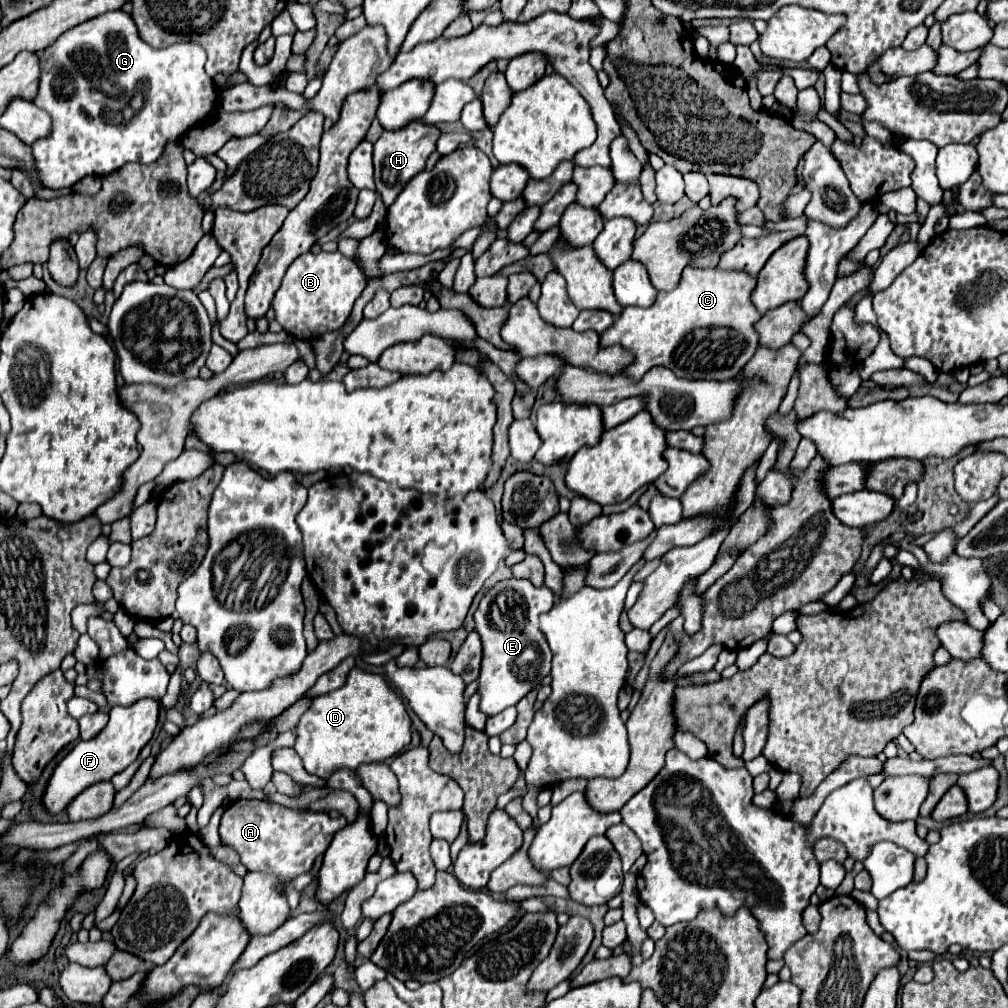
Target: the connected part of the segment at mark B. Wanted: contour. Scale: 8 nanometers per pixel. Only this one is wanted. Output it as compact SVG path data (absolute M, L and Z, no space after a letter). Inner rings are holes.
M340 251L334 253L302 253L288 267L280 289L272 301L276 311L276 321L296 339L314 341L320 335L334 331L344 325L348 319L354 301L364 291L368 279L360 271L360 267L344 257Z

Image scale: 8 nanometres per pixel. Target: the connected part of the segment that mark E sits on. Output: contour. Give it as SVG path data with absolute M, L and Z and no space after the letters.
M506 579L496 583L480 601L478 611L474 613L474 621L476 621L476 631L482 637L482 647L484 647L484 657L482 657L482 669L480 669L480 677L478 677L478 691L480 691L480 709L486 715L496 715L500 711L504 711L510 705L516 705L528 691L532 691L534 687L540 685L542 677L546 677L550 673L550 647L544 639L544 633L540 631L540 615L550 611L554 605L554 593L542 585L542 587L534 587L530 581L526 579Z

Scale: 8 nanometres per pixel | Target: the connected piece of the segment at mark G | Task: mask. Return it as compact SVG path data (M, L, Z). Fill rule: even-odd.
M122 9L108 11L68 29L38 55L40 89L34 103L52 117L52 131L48 137L38 139L36 145L32 145L32 153L36 159L36 169L40 171L40 181L50 189L70 187L86 175L108 175L128 161L146 165L154 163L164 145L180 139L190 127L204 121L212 113L218 99L214 81L204 71L206 53L198 43L176 43L166 49L154 49L140 39L134 19ZM138 83L146 83L146 89L144 107L134 115L134 119L124 123L104 119L106 113L122 113L124 107L128 107Z

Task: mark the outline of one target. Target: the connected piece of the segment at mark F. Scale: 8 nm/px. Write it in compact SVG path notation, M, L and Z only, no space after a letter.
M140 699L130 707L112 707L108 725L92 739L76 741L76 745L68 751L68 755L54 767L46 789L42 793L42 805L50 815L58 815L68 807L68 803L82 793L86 787L110 781L116 773L124 771L130 763L138 759L142 747L152 739L156 723L158 723L160 701L156 699Z

